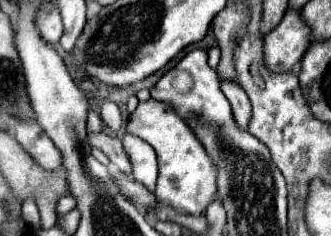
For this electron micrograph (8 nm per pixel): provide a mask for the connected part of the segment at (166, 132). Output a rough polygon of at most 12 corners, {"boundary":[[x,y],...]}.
{"boundary":[[140,102],[128,132],[158,156],[156,200],[204,214],[216,170],[168,104]]}

